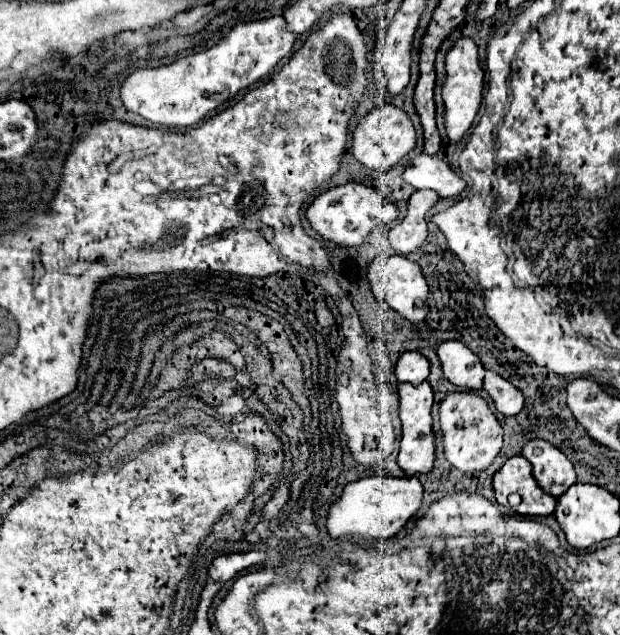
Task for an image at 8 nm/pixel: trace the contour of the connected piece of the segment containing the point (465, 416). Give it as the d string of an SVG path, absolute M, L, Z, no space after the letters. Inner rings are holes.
M452 392L440 404L440 426L444 434L446 460L462 472L488 468L502 450L502 426L488 408L486 400L472 392Z

